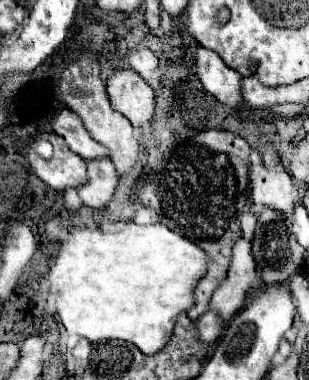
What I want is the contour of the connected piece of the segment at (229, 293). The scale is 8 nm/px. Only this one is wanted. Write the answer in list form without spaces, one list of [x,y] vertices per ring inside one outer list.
[[[240,237],[232,249],[228,275],[210,299],[210,309],[216,311],[220,323],[230,321],[230,317],[238,309],[242,309],[246,293],[254,285],[256,279],[258,279],[258,271],[256,271],[256,261],[252,255],[252,239]]]

